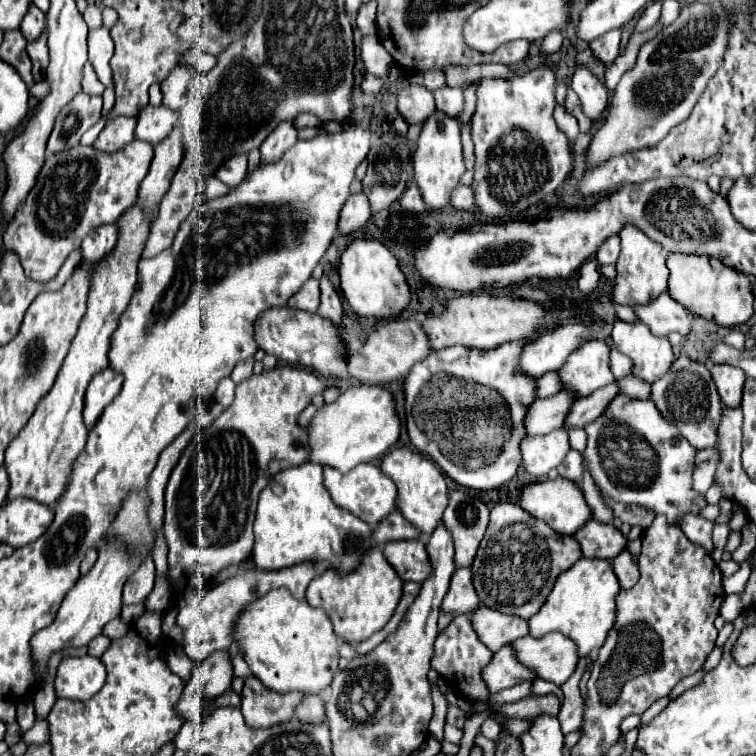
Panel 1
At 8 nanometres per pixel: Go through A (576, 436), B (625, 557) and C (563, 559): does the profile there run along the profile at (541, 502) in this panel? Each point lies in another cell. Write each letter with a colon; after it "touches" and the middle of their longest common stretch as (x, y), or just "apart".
A: apart
B: apart
C: touches (544, 521)

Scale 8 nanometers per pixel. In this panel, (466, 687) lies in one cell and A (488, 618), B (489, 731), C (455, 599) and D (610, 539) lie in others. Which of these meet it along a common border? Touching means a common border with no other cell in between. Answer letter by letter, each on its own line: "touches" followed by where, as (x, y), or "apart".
A: touches (479, 637)
B: apart
C: touches (462, 614)
D: apart

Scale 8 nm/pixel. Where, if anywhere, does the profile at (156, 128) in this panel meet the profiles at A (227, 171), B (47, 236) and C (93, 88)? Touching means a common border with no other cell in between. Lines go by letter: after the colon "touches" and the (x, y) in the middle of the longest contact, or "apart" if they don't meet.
A: apart
B: touches (144, 141)
C: apart

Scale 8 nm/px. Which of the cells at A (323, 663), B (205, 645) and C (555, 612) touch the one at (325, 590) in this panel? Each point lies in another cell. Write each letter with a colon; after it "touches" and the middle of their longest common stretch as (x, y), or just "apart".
A: touches (327, 616)
B: touches (309, 583)
C: apart

